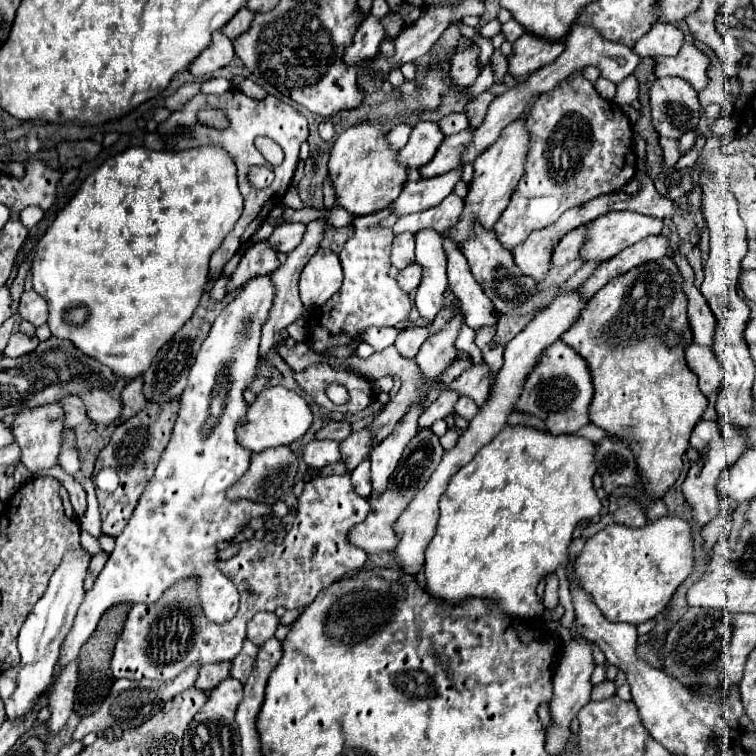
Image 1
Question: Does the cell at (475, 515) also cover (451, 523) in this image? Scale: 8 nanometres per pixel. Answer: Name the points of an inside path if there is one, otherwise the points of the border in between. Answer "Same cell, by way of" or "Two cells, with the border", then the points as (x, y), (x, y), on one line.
Same cell, by way of (463, 520)

